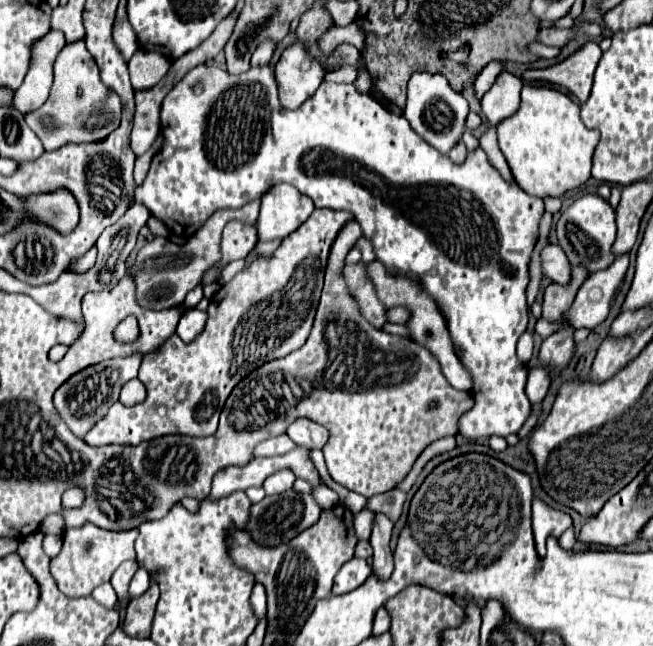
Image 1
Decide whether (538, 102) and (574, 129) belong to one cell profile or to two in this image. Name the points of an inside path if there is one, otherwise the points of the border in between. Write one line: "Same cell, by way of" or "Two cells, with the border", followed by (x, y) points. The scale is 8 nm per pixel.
Same cell, by way of (551, 126)

